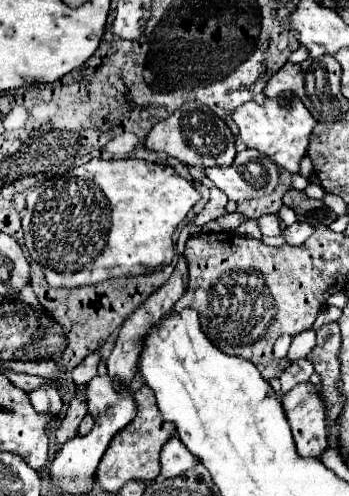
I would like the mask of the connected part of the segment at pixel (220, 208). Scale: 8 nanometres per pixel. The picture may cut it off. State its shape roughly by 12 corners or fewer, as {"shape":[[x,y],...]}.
{"shape":[[210,187],[210,201],[192,221],[202,227],[210,219],[226,215],[228,197],[218,187]]}

